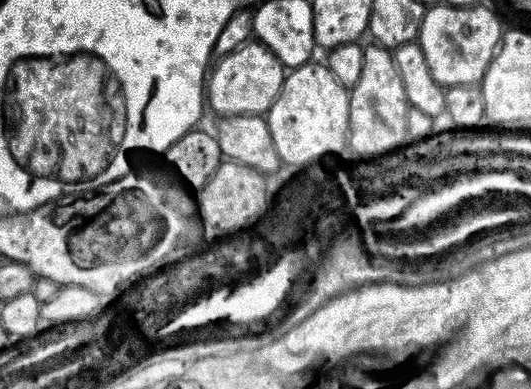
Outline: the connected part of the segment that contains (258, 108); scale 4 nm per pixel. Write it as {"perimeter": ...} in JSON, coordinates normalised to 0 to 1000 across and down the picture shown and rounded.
{"perimeter":[[[476,100],[422,139],[390,198],[390,270],[418,298],[499,296],[512,280],[537,211],[539,175],[490,105]]]}

